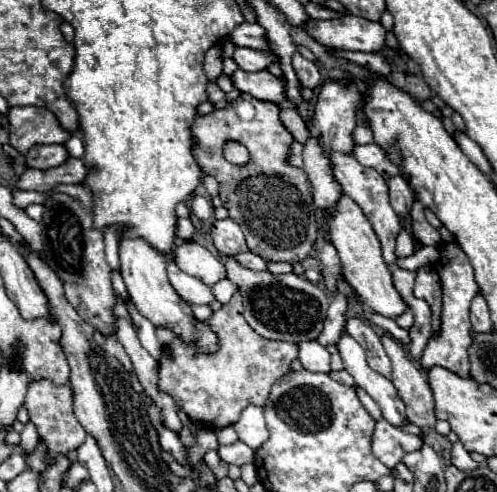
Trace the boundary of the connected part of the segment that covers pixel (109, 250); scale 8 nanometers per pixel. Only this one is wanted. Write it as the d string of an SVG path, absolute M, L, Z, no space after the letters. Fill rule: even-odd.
M106 227L104 239L106 239L106 261L114 271L118 271L118 267L120 267L120 263L118 263L118 235L112 227Z

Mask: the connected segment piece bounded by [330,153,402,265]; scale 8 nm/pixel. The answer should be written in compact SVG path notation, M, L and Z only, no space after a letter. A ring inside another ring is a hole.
M334 153L330 155L332 157L332 163L334 163L334 173L336 173L336 179L338 183L342 185L344 193L358 203L358 207L362 209L362 213L366 215L366 219L372 223L380 243L382 243L382 253L384 253L384 259L388 265L396 263L396 253L394 253L394 247L396 247L396 237L398 233L402 231L402 225L400 225L400 219L398 215L394 213L392 205L390 205L390 197L388 197L388 185L384 181L384 177L376 171L376 169L370 169L370 167L364 167L360 165L354 155L342 155L342 153Z

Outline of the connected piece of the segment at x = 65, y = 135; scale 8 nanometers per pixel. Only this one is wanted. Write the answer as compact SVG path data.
M12 107L8 121L10 141L22 155L36 143L66 143L72 137L56 115L44 107Z

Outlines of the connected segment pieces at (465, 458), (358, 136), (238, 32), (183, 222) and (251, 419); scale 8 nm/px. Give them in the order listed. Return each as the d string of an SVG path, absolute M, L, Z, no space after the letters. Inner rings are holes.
M458 441L458 443L454 443L454 447L452 447L452 465L456 465L460 471L472 471L472 469L476 469L478 467L478 463L470 457L470 453L462 447L462 443Z
M358 125L354 129L354 141L358 145L366 145L366 143L372 143L374 141L374 133L370 129L370 125Z
M242 23L242 25L238 25L226 39L222 39L222 43L224 41L232 41L232 43L236 43L236 45L240 45L240 47L250 47L250 49L266 49L268 47L268 41L266 41L266 31L264 31L264 27L260 27L258 23Z
M178 219L178 237L190 241L194 231L196 231L196 227L194 227L194 223L190 219Z
M248 405L240 419L234 423L234 429L248 447L258 449L268 439L268 429L264 423L264 409L258 405Z

